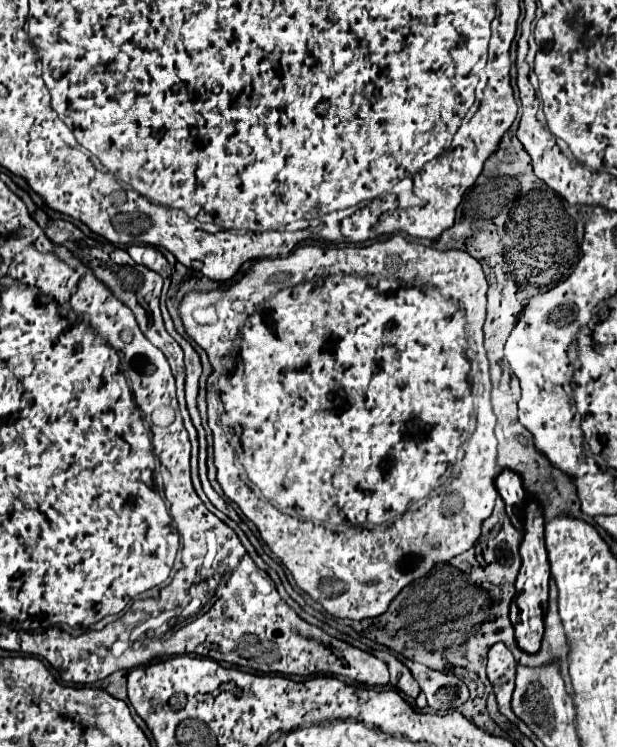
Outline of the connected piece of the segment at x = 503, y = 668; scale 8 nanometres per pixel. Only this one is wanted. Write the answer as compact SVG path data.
M494 643L488 651L488 679L494 687L494 695L498 699L498 707L502 713L518 727L524 729L526 725L510 711L510 697L514 689L514 675L516 675L516 659L510 649L502 643Z

